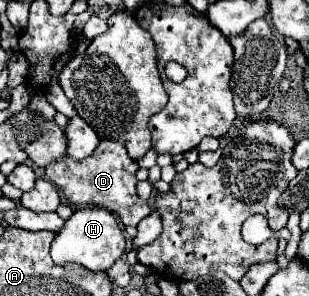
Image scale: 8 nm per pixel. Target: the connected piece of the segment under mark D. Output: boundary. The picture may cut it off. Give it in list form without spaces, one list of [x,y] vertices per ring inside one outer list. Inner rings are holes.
[[[101,140],[95,152],[85,160],[73,160],[69,156],[59,158],[59,162],[51,162],[51,166],[45,168],[47,178],[59,186],[63,196],[73,206],[99,206],[111,210],[125,226],[137,226],[143,216],[149,216],[149,204],[147,200],[141,200],[135,192],[135,172],[137,162],[129,158],[123,144],[113,140]]]

